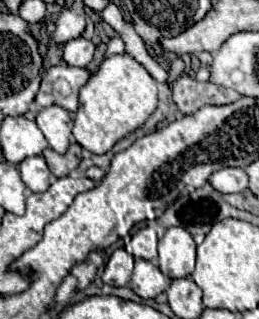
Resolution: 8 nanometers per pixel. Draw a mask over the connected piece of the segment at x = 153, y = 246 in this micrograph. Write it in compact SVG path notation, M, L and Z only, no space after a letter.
M151 225L141 227L133 237L131 237L125 250L133 255L135 259L147 259L155 261L157 259L157 235Z

